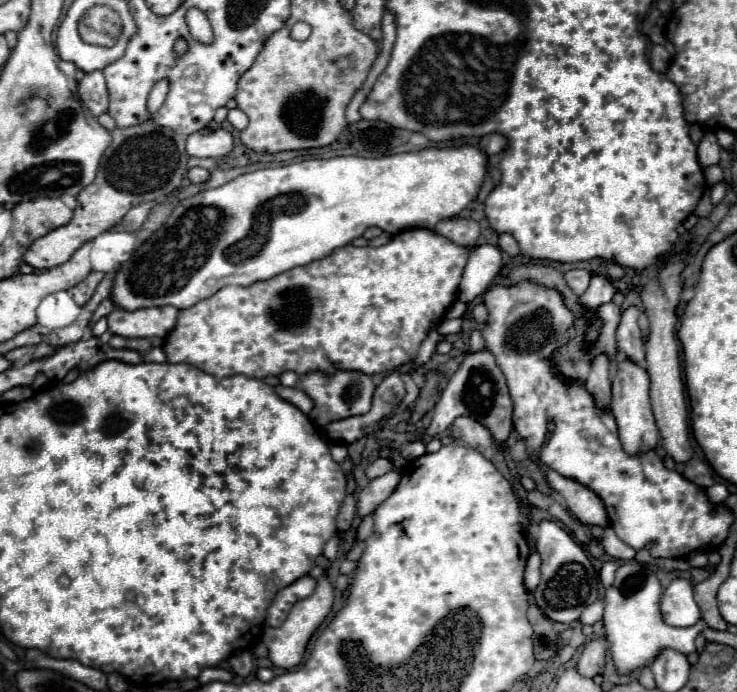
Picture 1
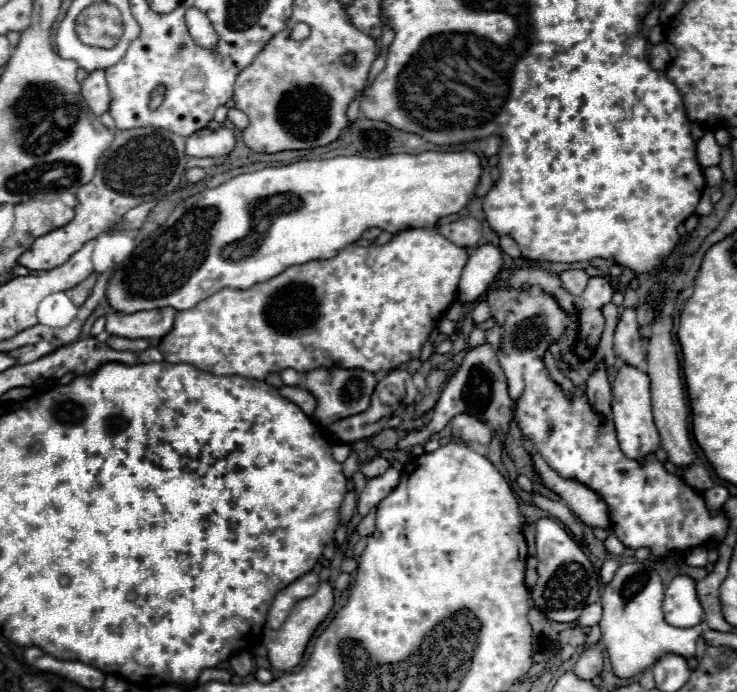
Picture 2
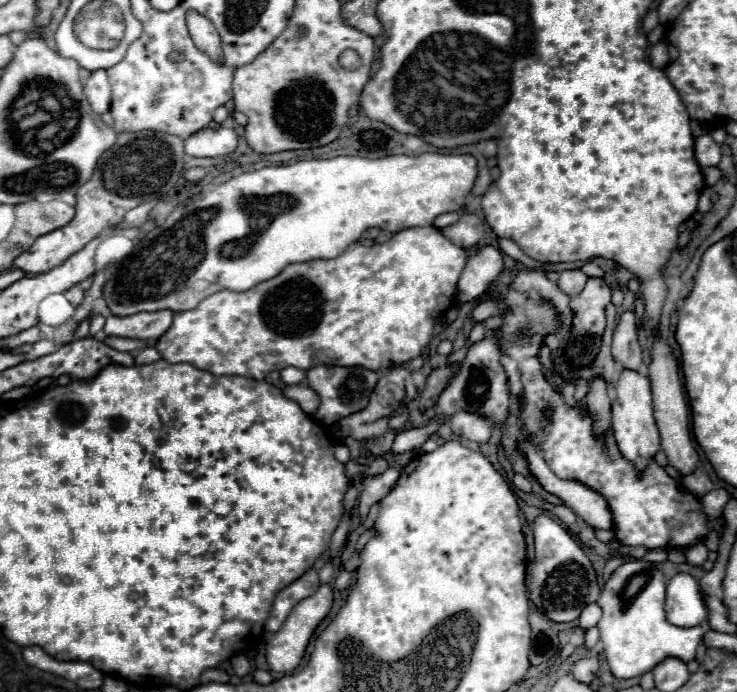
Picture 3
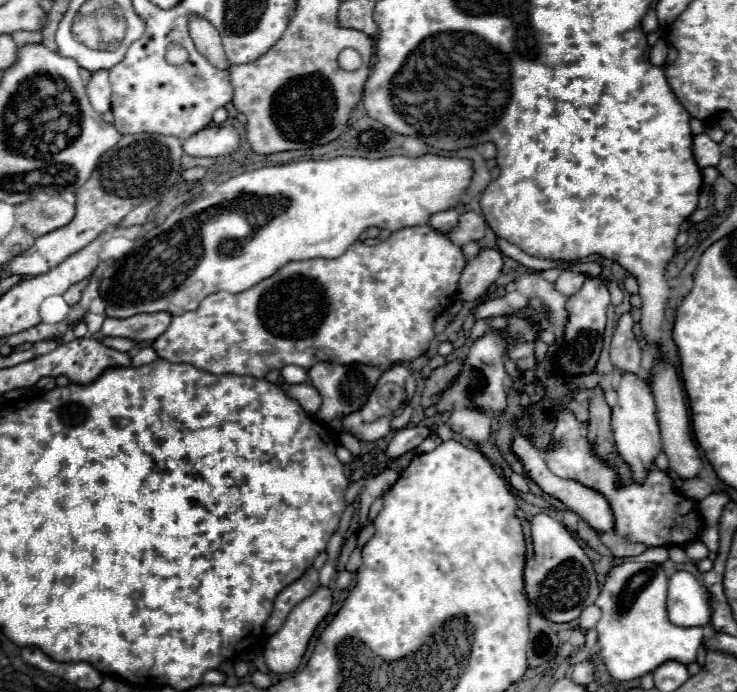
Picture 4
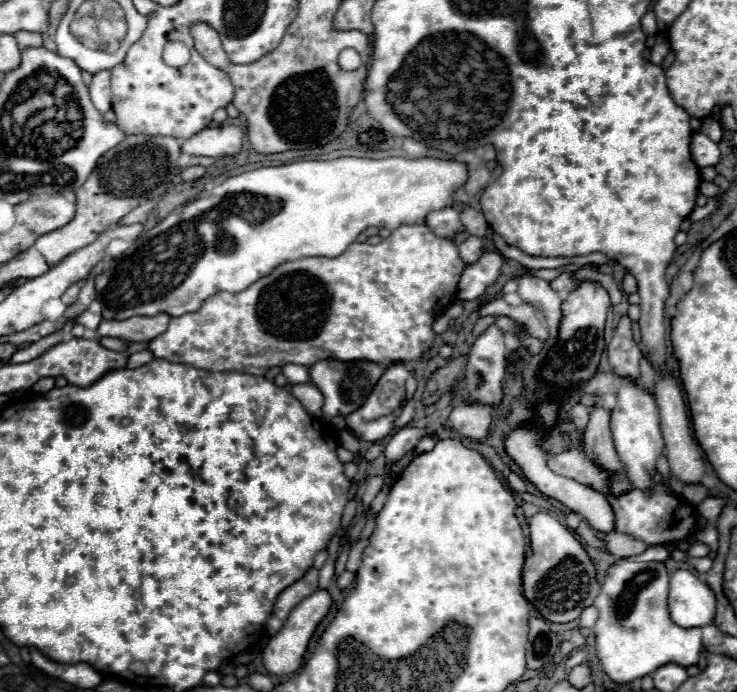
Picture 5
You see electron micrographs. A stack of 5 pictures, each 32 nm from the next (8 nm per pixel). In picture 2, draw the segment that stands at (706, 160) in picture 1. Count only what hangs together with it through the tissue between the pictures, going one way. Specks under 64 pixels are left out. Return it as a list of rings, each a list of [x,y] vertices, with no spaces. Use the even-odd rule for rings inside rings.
[[[706,132],[698,142],[696,142],[696,156],[702,168],[716,166],[720,162],[720,146],[714,138],[712,132]]]

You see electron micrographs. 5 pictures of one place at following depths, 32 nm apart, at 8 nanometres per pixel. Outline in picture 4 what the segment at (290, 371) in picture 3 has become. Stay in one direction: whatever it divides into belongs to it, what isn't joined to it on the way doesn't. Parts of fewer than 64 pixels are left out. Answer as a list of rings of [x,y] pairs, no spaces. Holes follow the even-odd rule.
[[[284,366],[282,378],[284,378],[286,384],[302,384],[302,382],[308,380],[308,372],[300,366]]]

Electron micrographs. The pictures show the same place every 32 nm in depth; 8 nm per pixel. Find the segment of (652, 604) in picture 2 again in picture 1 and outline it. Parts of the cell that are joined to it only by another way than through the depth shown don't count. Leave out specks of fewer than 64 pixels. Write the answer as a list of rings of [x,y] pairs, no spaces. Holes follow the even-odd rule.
[[[632,562],[616,570],[614,584],[604,594],[604,634],[610,642],[610,652],[620,674],[630,674],[632,670],[646,666],[664,648],[674,648],[682,654],[690,654],[694,650],[696,636],[706,628],[703,619],[686,630],[666,626],[660,614],[660,596],[662,586],[648,566]]]

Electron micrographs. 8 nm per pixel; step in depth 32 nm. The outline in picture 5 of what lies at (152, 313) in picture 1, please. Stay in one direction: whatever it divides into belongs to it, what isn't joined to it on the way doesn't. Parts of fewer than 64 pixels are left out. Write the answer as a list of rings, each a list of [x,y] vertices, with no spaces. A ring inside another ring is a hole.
[[[154,314],[152,318],[126,318],[124,322],[104,320],[96,334],[99,338],[122,338],[128,342],[150,342],[168,328],[168,314]]]

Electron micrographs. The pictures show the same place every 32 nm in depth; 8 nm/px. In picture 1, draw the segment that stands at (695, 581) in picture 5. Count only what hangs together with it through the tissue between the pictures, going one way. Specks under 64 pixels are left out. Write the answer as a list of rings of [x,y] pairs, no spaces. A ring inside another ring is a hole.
[[[676,578],[662,594],[660,600],[662,618],[668,626],[694,626],[700,620],[700,608],[692,596],[692,584],[684,578]]]

